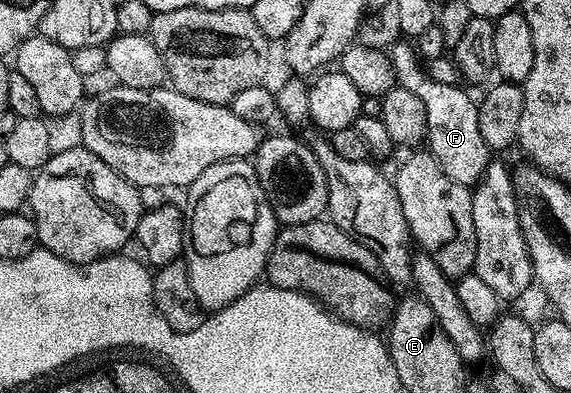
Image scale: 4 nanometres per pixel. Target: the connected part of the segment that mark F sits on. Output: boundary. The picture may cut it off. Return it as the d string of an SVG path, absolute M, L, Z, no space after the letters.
M398 40L394 47L389 47L388 53L392 60L394 77L397 85L408 88L408 92L416 92L424 104L424 113L428 116L426 125L425 145L430 154L436 156L440 168L456 184L464 184L471 188L478 185L487 164L492 160L492 150L486 146L484 137L480 134L477 101L465 94L461 85L440 84L430 74L429 69L418 59L418 54L413 50L411 43Z

